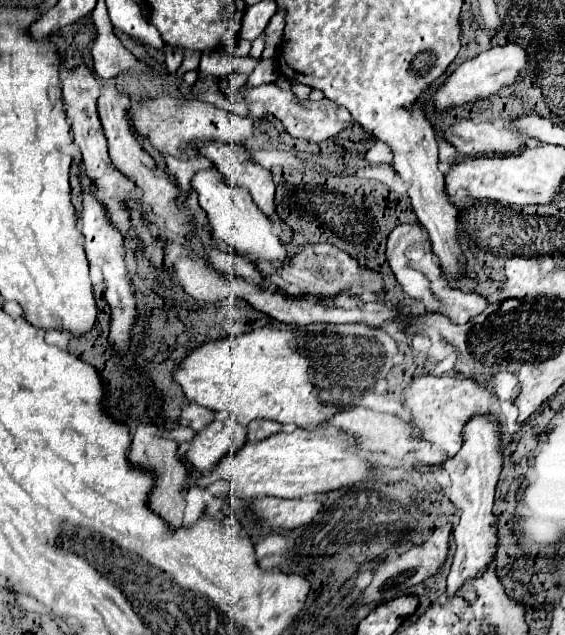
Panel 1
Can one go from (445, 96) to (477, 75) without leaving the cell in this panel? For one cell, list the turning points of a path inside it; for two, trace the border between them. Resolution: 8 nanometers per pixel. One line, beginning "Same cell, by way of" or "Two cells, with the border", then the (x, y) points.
Same cell, by way of (460, 80)

